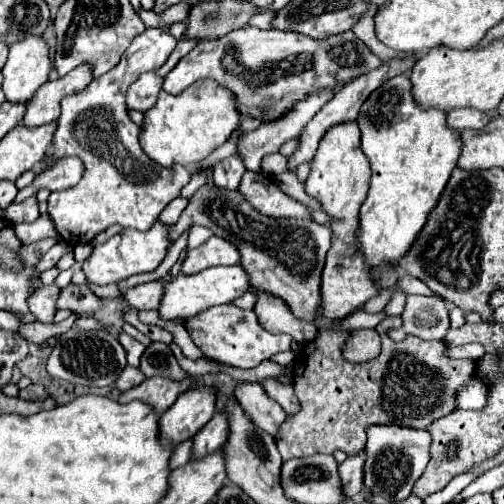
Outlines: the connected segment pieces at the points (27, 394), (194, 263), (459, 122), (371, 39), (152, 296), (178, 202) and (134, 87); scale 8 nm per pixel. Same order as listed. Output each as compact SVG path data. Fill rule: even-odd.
M29 385L29 387L25 387L25 389L19 391L19 397L21 399L27 399L27 401L45 399L47 397L47 389L43 385Z
M213 235L209 239L209 243L203 243L195 249L187 251L181 271L185 275L191 275L191 273L203 271L213 265L239 265L239 259L241 257L237 255L237 247L233 247L233 243Z
M449 111L447 113L447 127L453 131L463 131L463 129L473 129L479 131L489 123L491 115L481 113L481 111Z
M369 2L369 8L366 13L356 23L352 31L356 37L363 41L371 51L377 55L382 61L388 61L393 58L405 58L409 55L405 55L405 52L400 52L388 47L385 47L375 35L374 29L374 15L377 11L377 5L373 2Z
M153 281L153 283L145 283L145 285L135 285L135 287L123 291L123 299L137 311L155 309L157 299L161 299L161 285L165 285L165 281Z
M177 197L160 213L158 220L166 225L174 225L183 210L187 207L189 200L187 198Z
M153 71L141 75L127 89L127 97L125 97L127 109L135 109L135 111L145 113L157 101L161 85L163 85L163 79L157 79L157 75Z

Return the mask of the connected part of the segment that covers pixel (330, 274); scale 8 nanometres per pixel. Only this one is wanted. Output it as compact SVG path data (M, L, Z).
M355 121L327 131L311 161L311 171L305 181L306 193L317 199L322 211L331 217L329 227L333 234L331 249L327 251L325 267L321 271L321 303L317 317L343 319L379 293L373 277L369 275L369 267L365 267L365 261L361 255L357 255L357 241L353 239L359 229L360 207L369 188L369 161L361 151L359 135L361 133L357 131Z

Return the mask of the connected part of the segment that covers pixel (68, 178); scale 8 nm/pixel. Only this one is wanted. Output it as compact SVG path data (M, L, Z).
M65 157L65 159L57 161L57 165L53 165L51 169L47 169L45 173L41 173L39 177L36 177L31 185L19 190L17 199L23 201L41 189L57 191L57 189L73 187L73 185L79 183L81 175L83 175L81 159Z

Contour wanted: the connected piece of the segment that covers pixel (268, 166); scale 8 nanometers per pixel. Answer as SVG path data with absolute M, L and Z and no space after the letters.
M281 153L267 155L267 157L261 161L261 169L267 171L267 173L283 173L283 171L287 171L287 169L285 169L285 157L283 157Z

